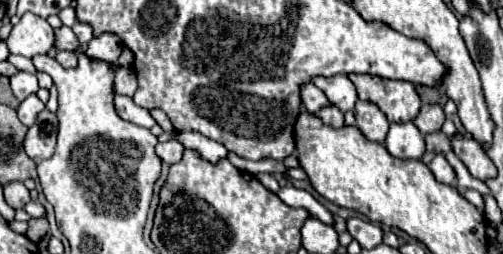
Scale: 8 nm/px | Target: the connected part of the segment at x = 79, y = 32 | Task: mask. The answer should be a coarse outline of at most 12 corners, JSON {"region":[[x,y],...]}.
{"region":[[76,21],[72,31],[86,51],[88,41],[94,37],[94,29],[88,23]]}

